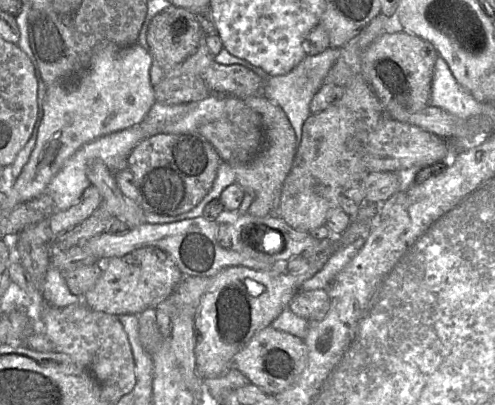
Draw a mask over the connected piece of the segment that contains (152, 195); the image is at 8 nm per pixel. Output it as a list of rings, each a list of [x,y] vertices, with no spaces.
[[[200,133],[159,134],[140,142],[128,158],[139,195],[135,201],[146,212],[177,216],[192,210],[208,194],[222,161]]]

